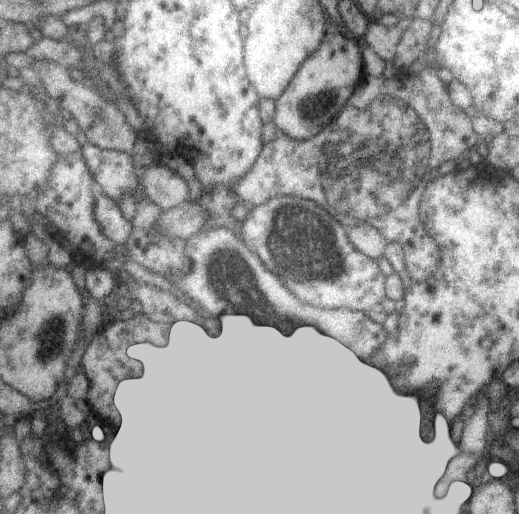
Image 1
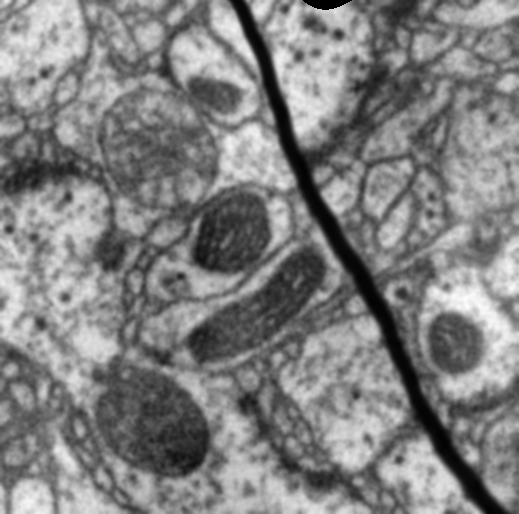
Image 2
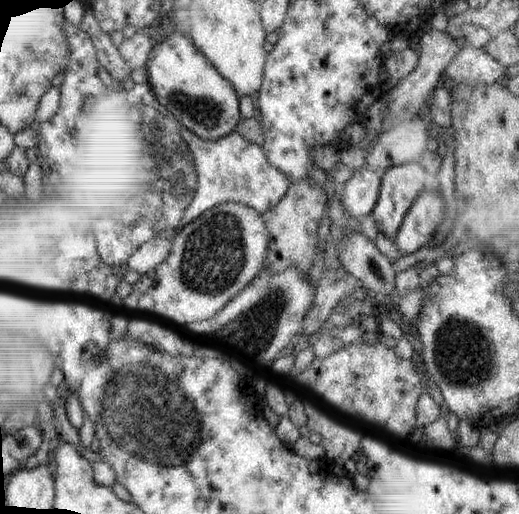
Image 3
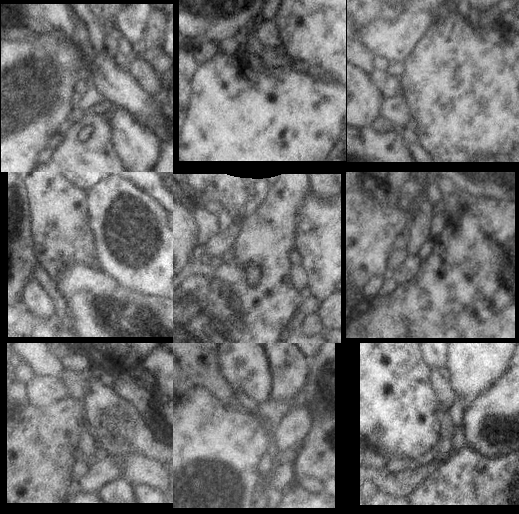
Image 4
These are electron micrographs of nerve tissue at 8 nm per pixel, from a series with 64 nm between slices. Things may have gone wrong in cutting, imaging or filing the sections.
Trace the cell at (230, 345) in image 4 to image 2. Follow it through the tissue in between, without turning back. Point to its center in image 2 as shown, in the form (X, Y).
(392, 231)

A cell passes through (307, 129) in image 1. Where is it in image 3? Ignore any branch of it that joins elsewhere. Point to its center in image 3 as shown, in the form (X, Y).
(193, 91)

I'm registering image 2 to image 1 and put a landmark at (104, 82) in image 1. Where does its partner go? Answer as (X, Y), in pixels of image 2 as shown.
(397, 91)

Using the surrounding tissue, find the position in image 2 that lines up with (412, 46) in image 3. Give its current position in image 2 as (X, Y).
(398, 46)

